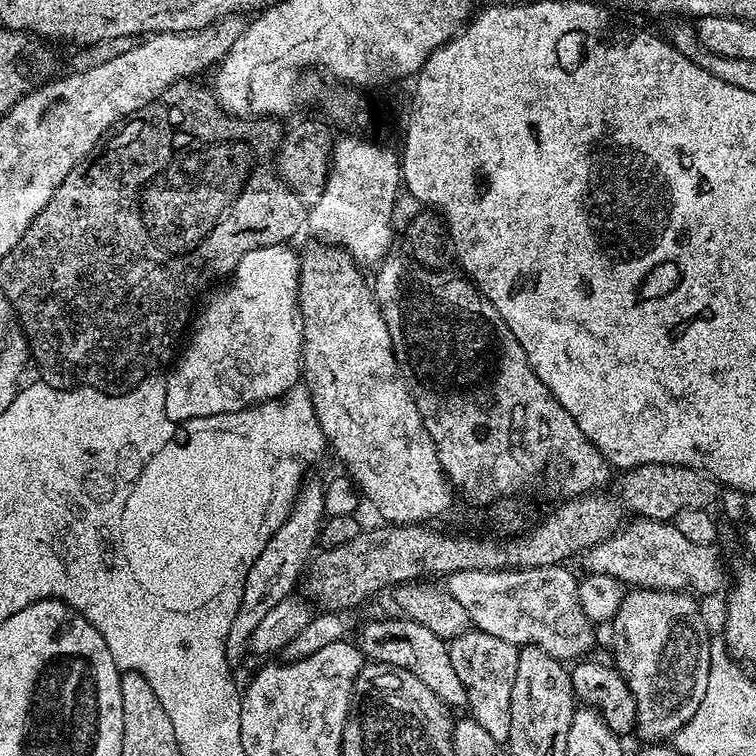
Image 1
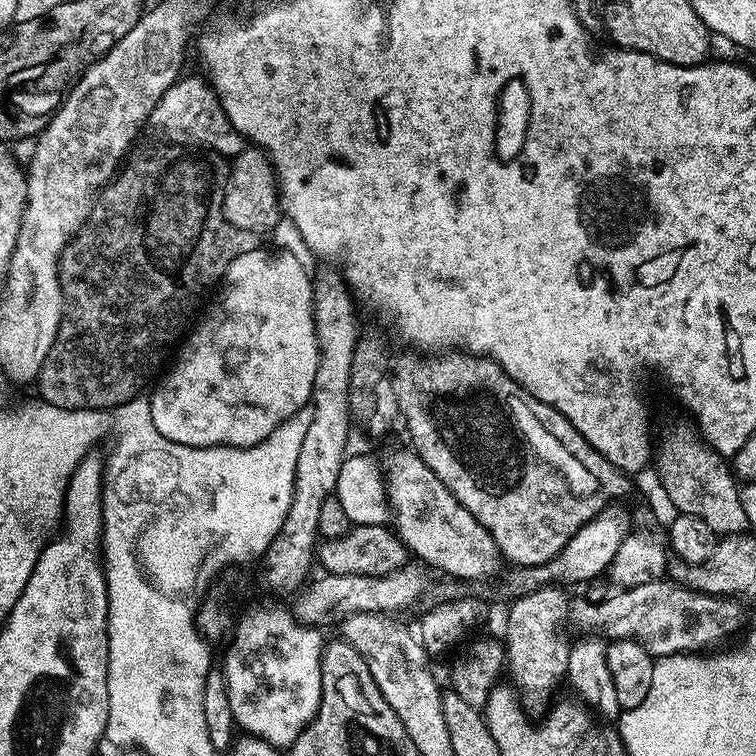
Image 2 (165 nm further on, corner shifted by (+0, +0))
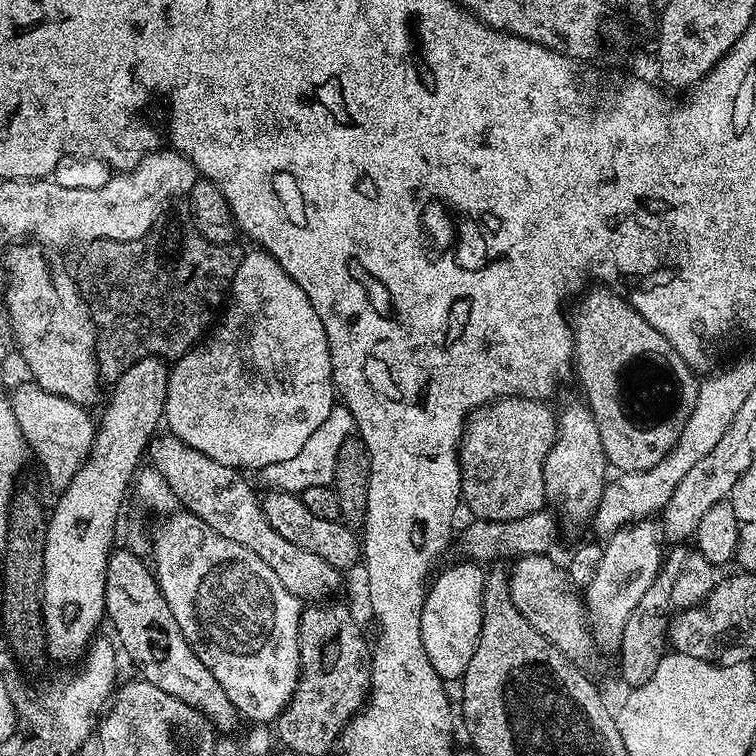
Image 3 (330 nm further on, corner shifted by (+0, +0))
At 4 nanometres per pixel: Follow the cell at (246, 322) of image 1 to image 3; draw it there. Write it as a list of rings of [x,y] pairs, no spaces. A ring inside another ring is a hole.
[[[252,251],[256,252],[243,253],[230,299],[223,309],[224,317],[223,312],[219,317],[220,325],[218,320],[207,338],[171,365],[163,418],[167,431],[186,446],[202,450],[206,458],[237,470],[262,470],[278,462],[290,462],[309,447],[312,435],[331,418],[332,407],[338,404],[322,318],[312,315],[310,298],[304,297],[302,286],[282,270],[269,252]]]

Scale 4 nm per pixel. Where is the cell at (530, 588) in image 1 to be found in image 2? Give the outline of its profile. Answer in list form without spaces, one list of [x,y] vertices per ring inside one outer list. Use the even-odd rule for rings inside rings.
[[[668,578],[625,588],[615,594],[617,596],[601,604],[591,604],[588,600],[576,604],[575,601],[574,624],[576,620],[578,627],[585,628],[585,633],[603,634],[609,641],[636,639],[654,658],[679,652],[704,654],[719,649],[716,648],[719,644],[726,643],[736,631],[741,631],[740,623],[744,620],[739,599],[696,592]]]

